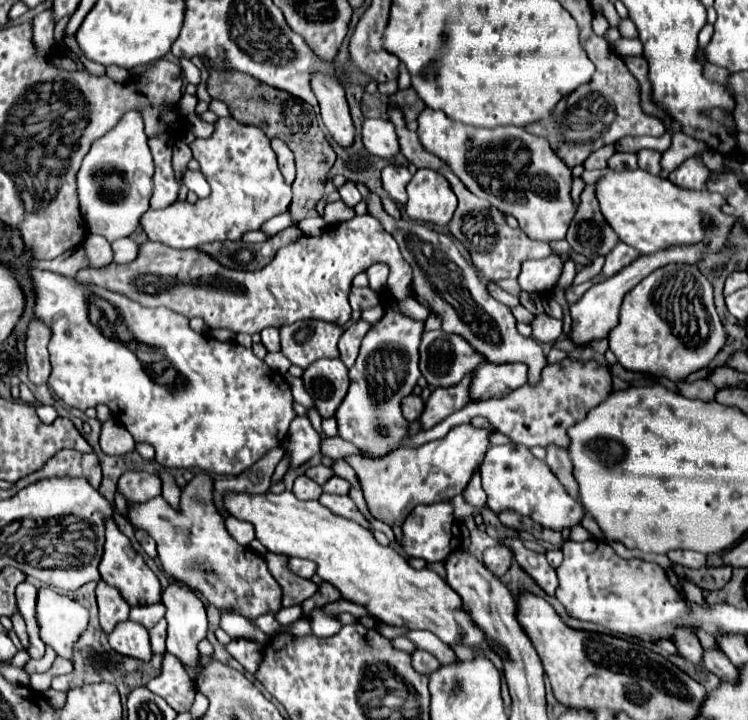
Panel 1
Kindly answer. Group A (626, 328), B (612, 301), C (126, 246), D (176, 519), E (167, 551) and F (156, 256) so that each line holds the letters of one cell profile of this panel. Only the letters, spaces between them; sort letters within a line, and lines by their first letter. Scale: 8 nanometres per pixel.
A
B
C
D E
F

